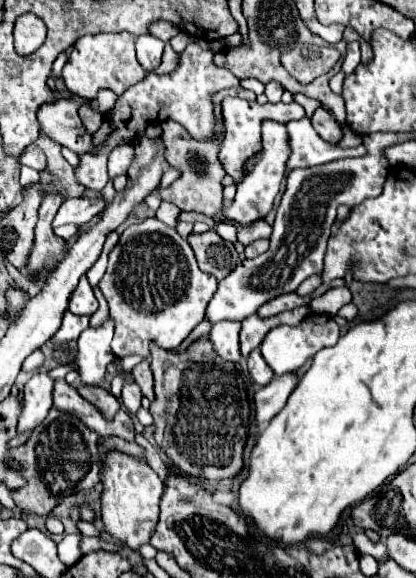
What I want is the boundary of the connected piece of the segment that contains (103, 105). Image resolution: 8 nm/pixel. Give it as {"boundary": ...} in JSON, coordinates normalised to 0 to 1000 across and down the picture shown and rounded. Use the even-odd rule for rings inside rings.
{"boundary":[[[245,154],[245,161],[236,161],[236,168],[226,175],[202,175],[212,182],[221,182],[236,192],[264,192],[279,182],[279,164],[264,161],[264,154]]]}

